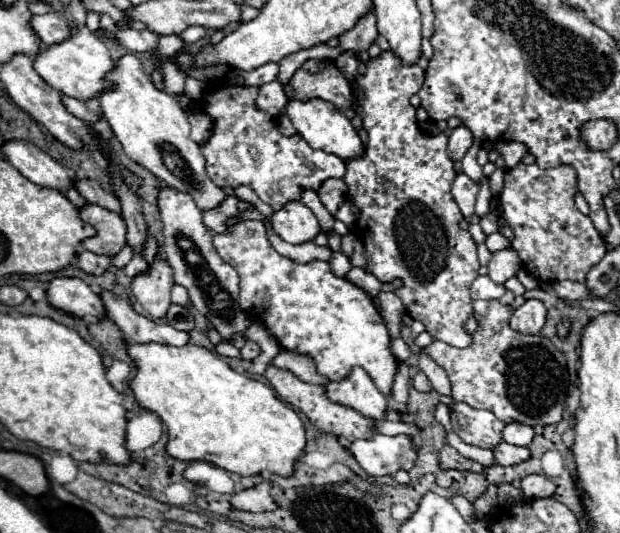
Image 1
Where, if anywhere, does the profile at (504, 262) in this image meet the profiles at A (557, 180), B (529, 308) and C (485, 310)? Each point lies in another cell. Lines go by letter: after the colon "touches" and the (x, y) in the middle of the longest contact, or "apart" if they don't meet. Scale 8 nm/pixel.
A: touches (517, 255)
B: apart
C: apart

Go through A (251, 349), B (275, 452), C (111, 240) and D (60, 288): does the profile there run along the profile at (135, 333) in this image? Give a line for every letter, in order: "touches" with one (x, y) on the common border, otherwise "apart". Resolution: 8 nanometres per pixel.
A: apart
B: touches (158, 343)
C: apart
D: touches (104, 305)

